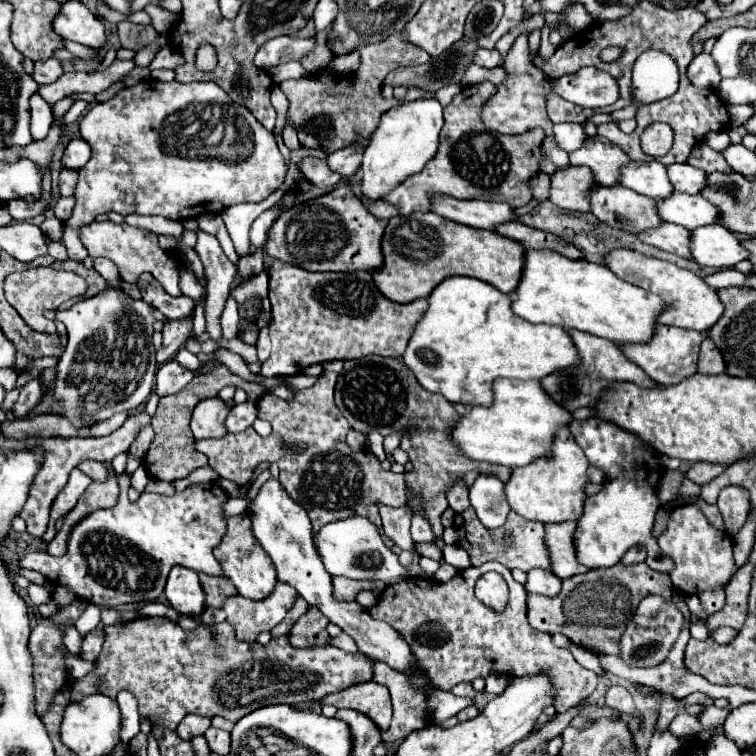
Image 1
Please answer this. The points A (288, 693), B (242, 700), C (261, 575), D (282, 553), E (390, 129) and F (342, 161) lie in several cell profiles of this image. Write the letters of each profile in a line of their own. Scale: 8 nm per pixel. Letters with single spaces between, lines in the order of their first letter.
A B
C
D
E
F

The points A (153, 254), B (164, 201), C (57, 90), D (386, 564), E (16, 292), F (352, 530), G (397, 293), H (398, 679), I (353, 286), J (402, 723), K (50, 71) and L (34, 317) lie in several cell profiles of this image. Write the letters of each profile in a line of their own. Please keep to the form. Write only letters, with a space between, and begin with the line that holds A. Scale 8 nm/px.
A
B
C
D F
E L
G
H J
I
K

